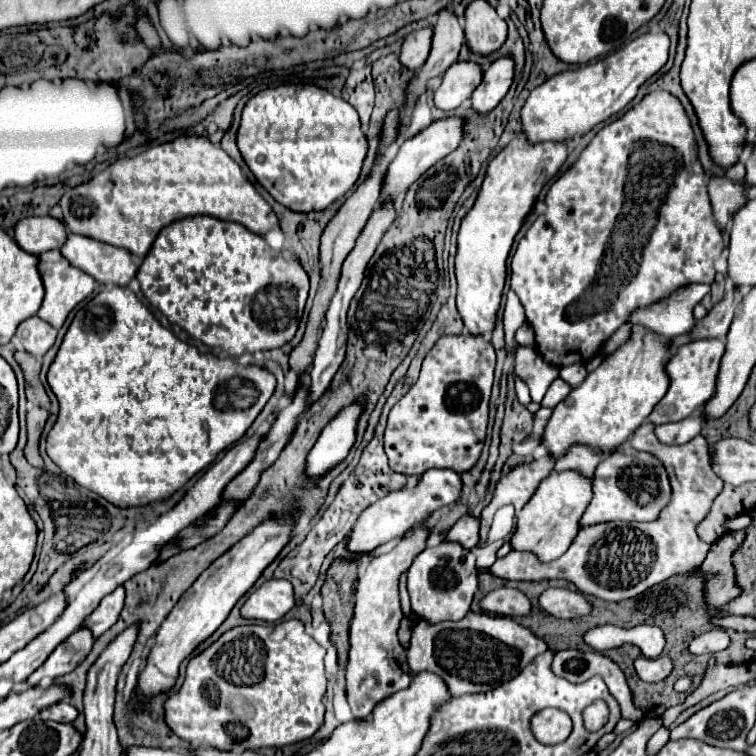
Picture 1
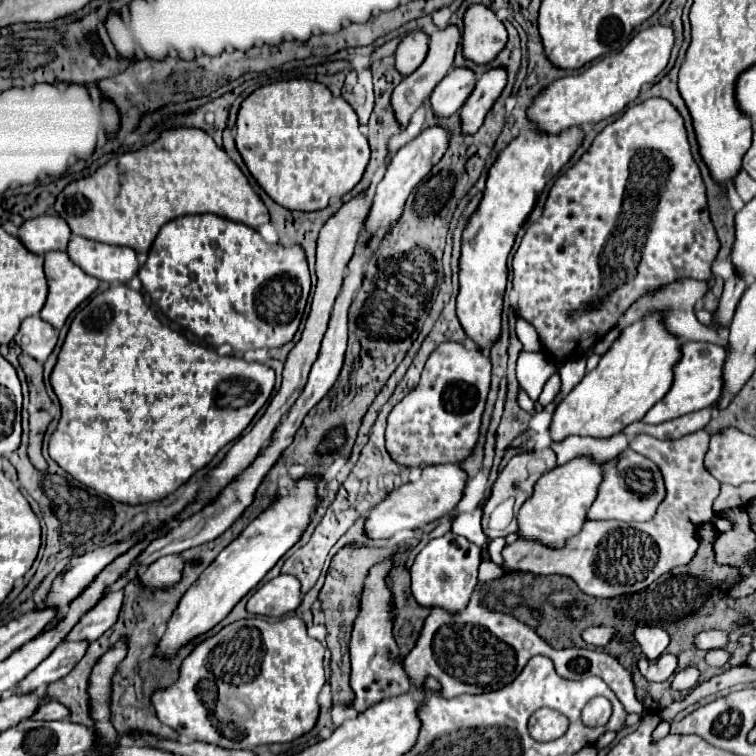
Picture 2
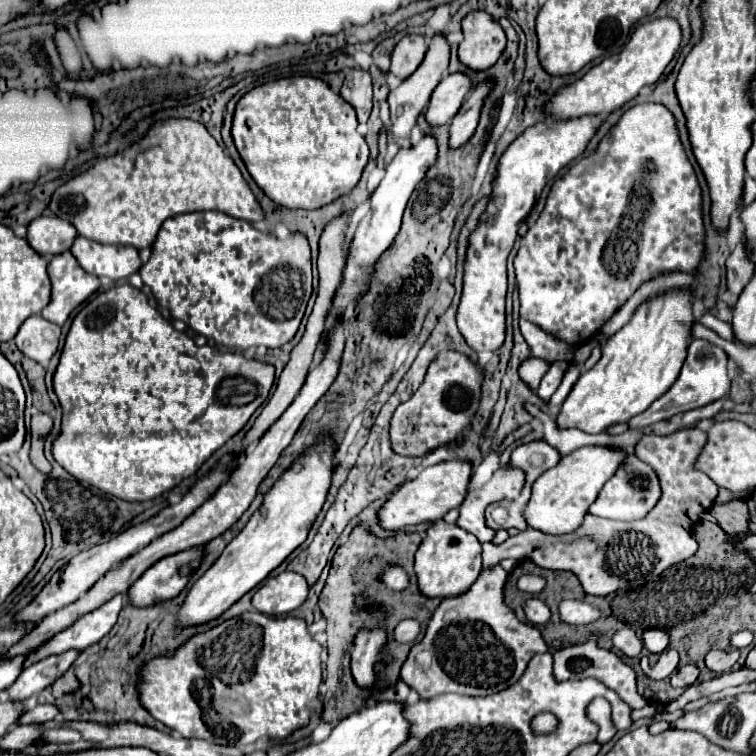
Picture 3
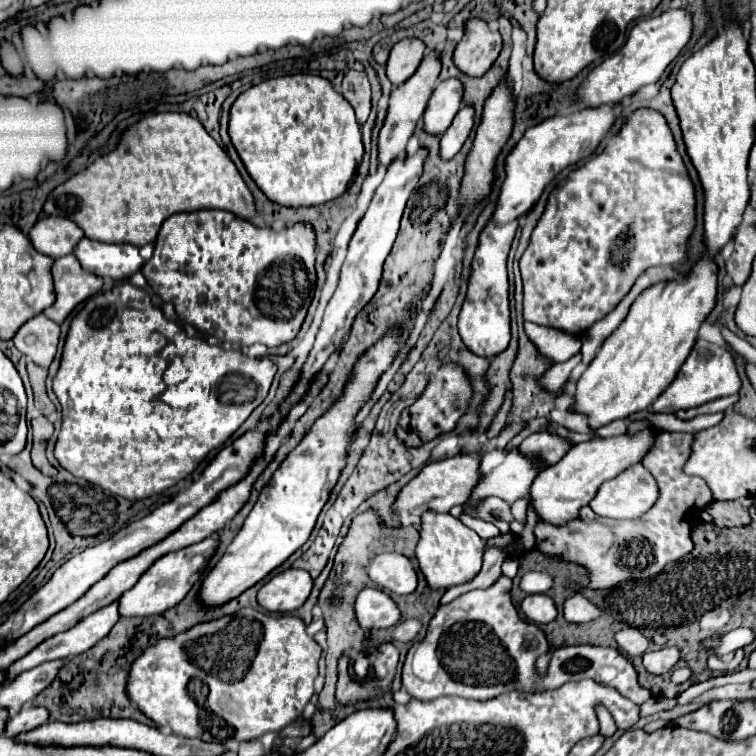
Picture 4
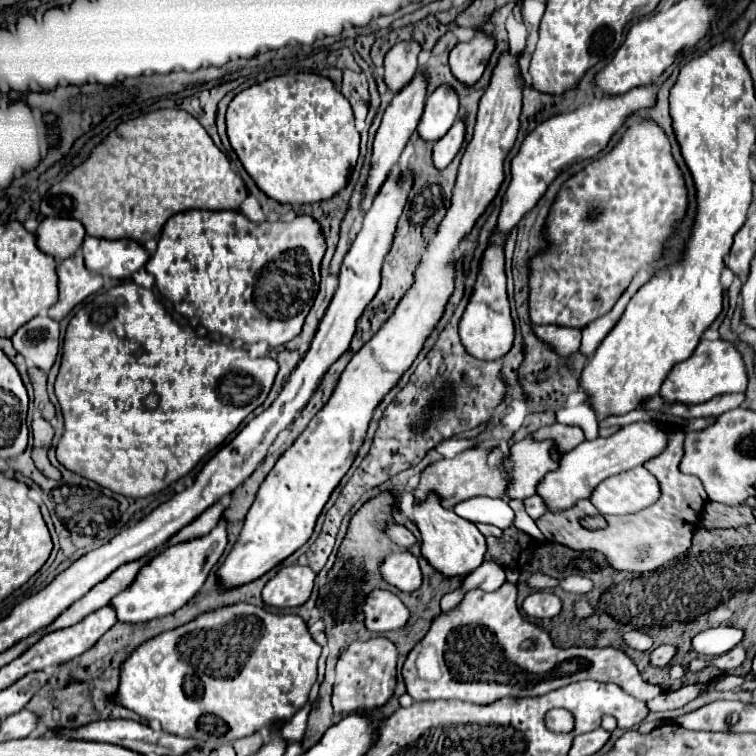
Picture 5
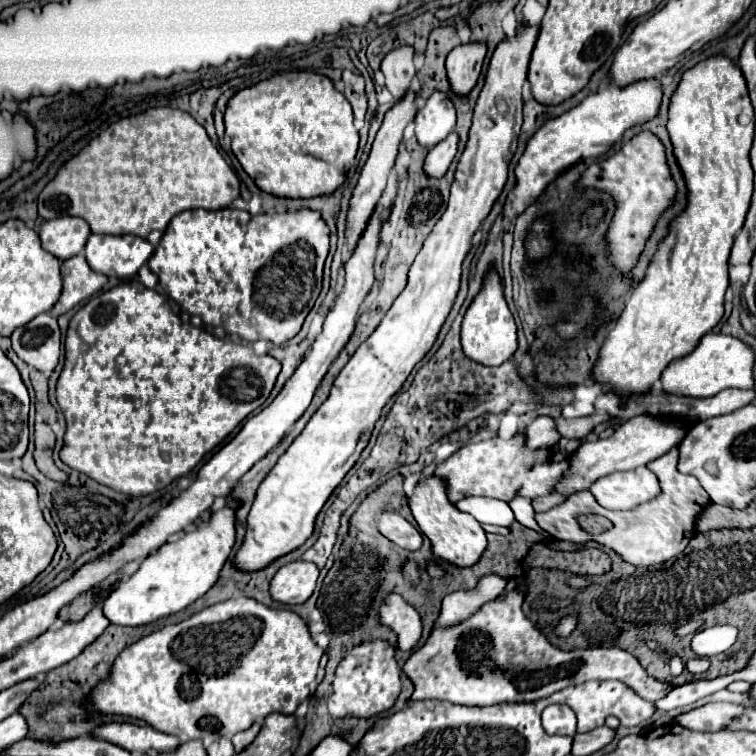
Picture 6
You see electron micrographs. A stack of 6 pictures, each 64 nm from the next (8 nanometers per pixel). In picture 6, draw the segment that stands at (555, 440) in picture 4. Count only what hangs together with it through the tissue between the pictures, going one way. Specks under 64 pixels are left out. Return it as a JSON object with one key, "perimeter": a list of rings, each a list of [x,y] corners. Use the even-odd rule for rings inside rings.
{"perimeter":[[[590,414],[582,418],[572,418],[572,420],[558,420],[558,430],[564,438],[584,438],[590,430],[594,430],[598,424],[610,422],[612,416],[608,414]]]}

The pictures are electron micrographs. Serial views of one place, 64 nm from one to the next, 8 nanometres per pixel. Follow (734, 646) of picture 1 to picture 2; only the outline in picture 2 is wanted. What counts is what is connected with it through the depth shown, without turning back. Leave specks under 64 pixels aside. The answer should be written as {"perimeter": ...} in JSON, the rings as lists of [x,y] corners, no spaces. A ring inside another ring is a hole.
{"perimeter":[[[702,524],[698,528],[698,540],[700,540],[700,548],[696,552],[696,556],[684,564],[674,568],[672,572],[676,572],[676,622],[680,622],[680,626],[672,626],[672,628],[664,628],[670,634],[670,652],[678,656],[678,670],[686,668],[686,666],[696,666],[700,670],[700,682],[704,682],[708,678],[708,666],[704,662],[704,650],[696,648],[694,638],[704,632],[704,630],[712,630],[712,628],[720,628],[728,634],[728,644],[726,648],[732,652],[732,660],[730,666],[738,666],[746,662],[748,652],[752,650],[750,646],[740,646],[736,640],[736,634],[744,634],[744,628],[748,628],[748,624],[740,624],[738,620],[742,620],[742,612],[738,610],[738,600],[728,596],[728,588],[736,582],[738,578],[738,570],[734,566],[722,566],[714,560],[714,542],[720,536],[720,532],[714,528],[714,524]]]}

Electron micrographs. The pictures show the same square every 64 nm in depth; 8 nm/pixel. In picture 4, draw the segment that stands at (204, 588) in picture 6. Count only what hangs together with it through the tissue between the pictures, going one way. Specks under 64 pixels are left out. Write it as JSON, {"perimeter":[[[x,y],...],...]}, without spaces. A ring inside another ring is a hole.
{"perimeter":[[[218,534],[204,538],[198,544],[186,546],[182,550],[176,552],[168,552],[162,558],[158,558],[142,576],[140,580],[118,598],[120,604],[120,616],[126,618],[134,618],[134,616],[154,616],[154,614],[162,614],[174,606],[178,606],[186,594],[192,590],[192,586],[202,578],[204,570],[208,568],[208,562],[212,560],[212,556],[216,554],[220,540]]]}

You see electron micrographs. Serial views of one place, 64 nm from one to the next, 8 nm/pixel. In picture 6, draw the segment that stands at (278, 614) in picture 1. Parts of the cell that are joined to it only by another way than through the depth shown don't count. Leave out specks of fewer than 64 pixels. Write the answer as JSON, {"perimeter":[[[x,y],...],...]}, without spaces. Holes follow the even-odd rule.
{"perimeter":[[[290,562],[284,568],[280,568],[280,572],[276,572],[276,576],[272,578],[270,594],[282,604],[304,604],[316,588],[318,574],[320,570],[314,562]]]}

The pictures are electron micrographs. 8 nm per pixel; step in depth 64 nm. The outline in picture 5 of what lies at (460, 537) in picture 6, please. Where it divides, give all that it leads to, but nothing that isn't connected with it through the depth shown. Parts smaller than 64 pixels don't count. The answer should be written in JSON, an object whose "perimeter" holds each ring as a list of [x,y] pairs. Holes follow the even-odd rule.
{"perimeter":[[[430,492],[424,502],[416,502],[412,514],[422,534],[422,556],[436,570],[440,570],[446,576],[466,576],[482,564],[486,554],[486,538],[472,520],[458,516],[452,508],[444,508],[436,492]]]}

